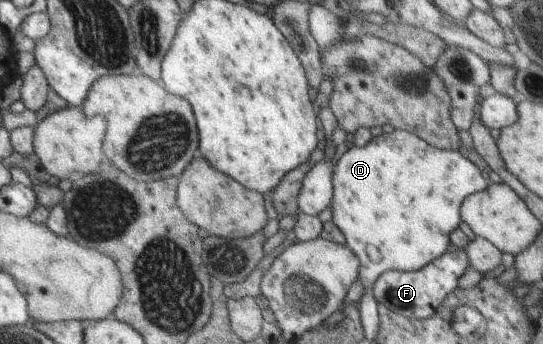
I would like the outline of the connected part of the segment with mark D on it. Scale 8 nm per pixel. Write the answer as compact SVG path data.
M396 129L390 134L383 133L381 136L372 138L366 146L352 146L348 152L346 152L342 158L338 161L338 164L333 168L332 176L333 184L333 202L331 203L331 210L333 211L332 221L334 225L342 232L345 239L345 245L350 248L350 251L358 258L359 270L357 278L366 290L371 290L376 280L384 273L390 270L396 271L418 271L424 266L427 266L430 262L443 256L451 246L452 232L459 228L461 223L461 205L462 202L470 197L472 194L482 192L488 188L482 171L478 169L468 160L464 158L457 150L440 150L437 147L432 147L430 144L421 140L417 135L410 134L406 130Z

